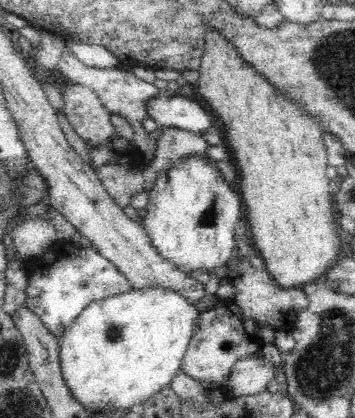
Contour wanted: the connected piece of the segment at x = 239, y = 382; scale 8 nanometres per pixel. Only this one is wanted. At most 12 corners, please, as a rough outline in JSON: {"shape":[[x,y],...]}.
{"shape":[[260,355],[237,359],[226,390],[255,394],[275,377]]}

